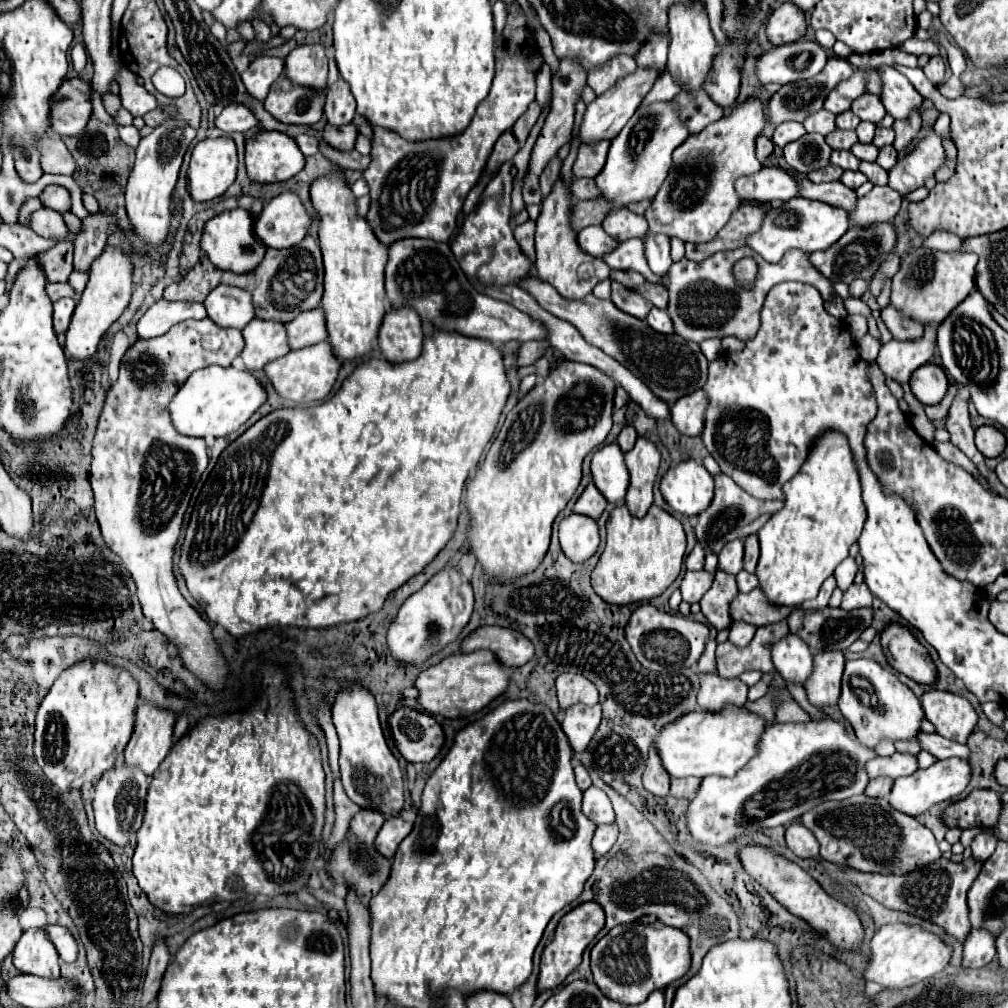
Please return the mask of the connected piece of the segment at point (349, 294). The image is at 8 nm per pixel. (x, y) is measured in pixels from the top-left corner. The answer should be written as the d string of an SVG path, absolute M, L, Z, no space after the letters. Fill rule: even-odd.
M332 171L310 185L310 199L318 213L318 241L324 255L324 297L328 341L340 359L356 359L372 351L378 327L386 311L384 267L388 247L376 241L372 227L356 213L356 197L344 177L344 171Z

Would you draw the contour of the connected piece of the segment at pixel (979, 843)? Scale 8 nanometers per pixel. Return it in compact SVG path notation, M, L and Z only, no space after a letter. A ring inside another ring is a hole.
M982 833L980 837L976 837L972 841L972 855L980 861L986 861L992 855L992 851L996 849L996 843L998 843L996 837L988 837L988 833Z

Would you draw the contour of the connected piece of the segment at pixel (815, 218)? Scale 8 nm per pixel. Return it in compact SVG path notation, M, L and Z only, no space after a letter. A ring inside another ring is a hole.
M796 197L790 199L782 209L768 209L760 231L750 235L746 239L746 245L752 247L758 255L762 255L768 263L778 263L788 249L802 249L804 253L828 249L848 231L848 227L848 211L814 199Z

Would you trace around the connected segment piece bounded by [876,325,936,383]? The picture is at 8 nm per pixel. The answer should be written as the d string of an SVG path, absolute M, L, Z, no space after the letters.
M926 325L924 327L924 337L920 337L920 341L896 341L894 339L894 341L882 345L876 363L880 365L880 369L882 369L884 375L890 375L898 383L906 383L910 379L910 375L912 375L914 369L930 363L930 359L934 355L934 349L936 349L936 327Z

